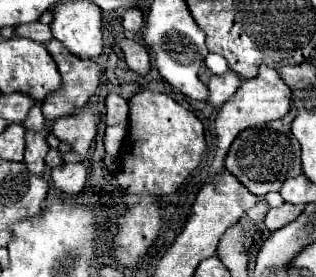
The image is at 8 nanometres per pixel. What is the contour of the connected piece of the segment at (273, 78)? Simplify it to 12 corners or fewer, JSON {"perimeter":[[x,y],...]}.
{"perimeter":[[261,66],[217,118],[211,174],[225,166],[237,134],[283,118],[291,108],[279,72]]}

